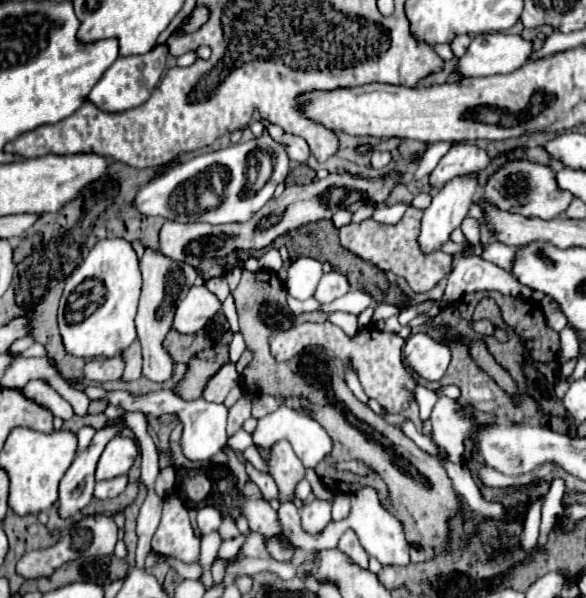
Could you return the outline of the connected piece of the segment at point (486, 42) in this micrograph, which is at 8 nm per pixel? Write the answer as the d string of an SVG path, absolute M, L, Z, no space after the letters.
M479 34L473 38L467 54L459 58L459 72L463 76L493 76L493 74L509 74L527 64L533 58L533 42L521 36L511 34Z

